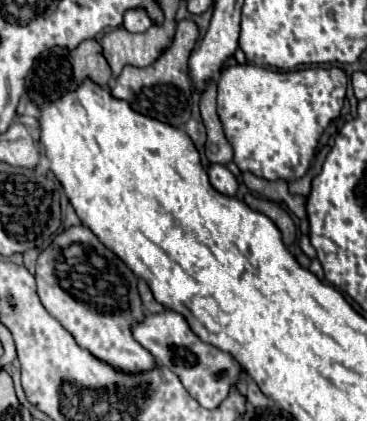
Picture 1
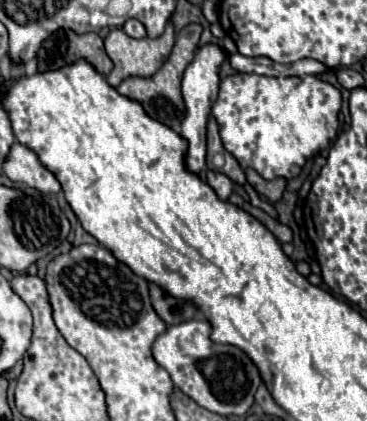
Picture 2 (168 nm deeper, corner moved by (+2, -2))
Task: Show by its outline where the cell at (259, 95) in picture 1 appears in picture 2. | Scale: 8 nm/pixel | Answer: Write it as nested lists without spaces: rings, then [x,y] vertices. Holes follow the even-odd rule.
[[[233,73],[221,81],[211,113],[219,123],[225,149],[239,165],[251,167],[271,181],[275,177],[297,177],[305,161],[337,137],[339,109],[341,91],[315,75],[261,77]]]

